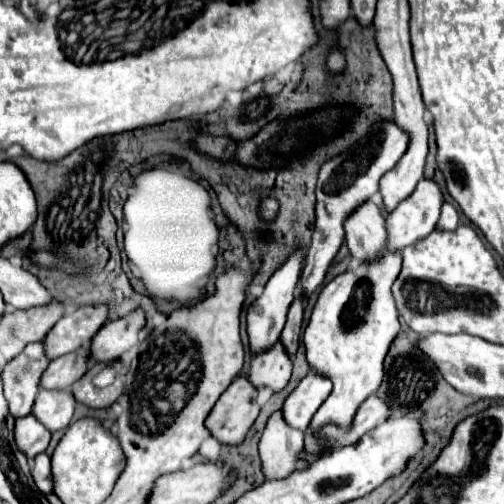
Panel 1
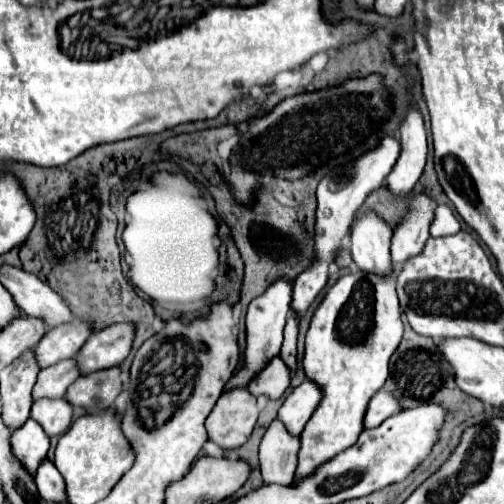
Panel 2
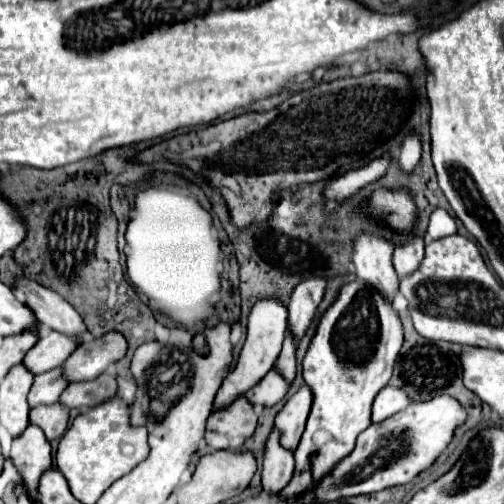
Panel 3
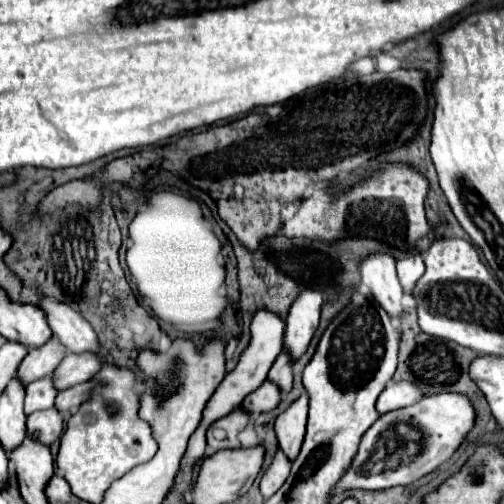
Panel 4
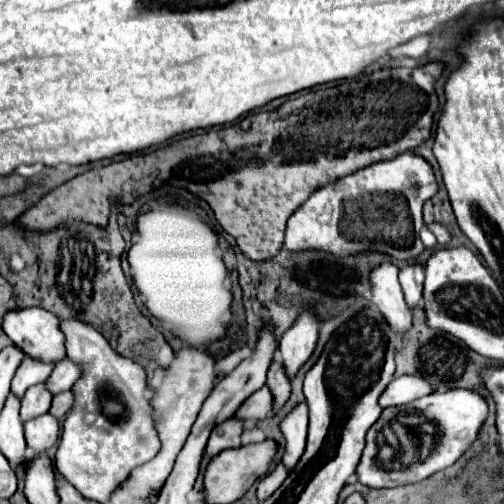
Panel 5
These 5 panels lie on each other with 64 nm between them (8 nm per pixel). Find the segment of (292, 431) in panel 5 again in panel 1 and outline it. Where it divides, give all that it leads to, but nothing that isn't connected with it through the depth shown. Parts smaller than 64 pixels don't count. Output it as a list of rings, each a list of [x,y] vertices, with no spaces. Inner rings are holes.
[[[310,370],[282,406],[282,414],[284,414],[286,422],[292,428],[298,428],[304,432],[308,428],[312,416],[320,408],[320,404],[330,396],[330,390],[332,390],[330,378]]]

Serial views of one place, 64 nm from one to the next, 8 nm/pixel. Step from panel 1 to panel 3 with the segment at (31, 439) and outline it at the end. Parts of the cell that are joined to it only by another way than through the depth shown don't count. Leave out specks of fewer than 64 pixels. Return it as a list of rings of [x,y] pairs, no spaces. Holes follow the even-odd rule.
[[[28,424],[28,428],[18,438],[12,440],[10,458],[20,478],[24,480],[28,494],[34,498],[42,472],[52,466],[50,442],[46,440],[44,432],[38,426]]]

